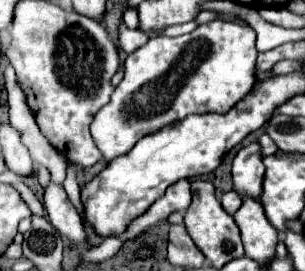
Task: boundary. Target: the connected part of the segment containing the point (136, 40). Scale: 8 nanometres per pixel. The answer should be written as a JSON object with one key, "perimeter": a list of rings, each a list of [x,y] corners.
{"perimeter":[[[120,20],[120,24],[118,24],[118,44],[120,44],[120,48],[122,48],[126,54],[134,52],[136,48],[144,46],[146,42],[148,42],[148,36],[144,36],[144,32],[130,30],[130,28]]]}

